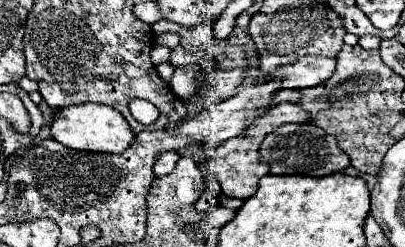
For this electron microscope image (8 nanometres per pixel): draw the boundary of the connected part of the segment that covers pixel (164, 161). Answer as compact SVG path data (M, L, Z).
M165 151L165 153L161 153L161 155L157 157L155 165L153 165L153 173L155 173L157 177L161 177L161 175L173 171L175 163L179 161L179 157L181 157L181 155L179 155L177 151Z

